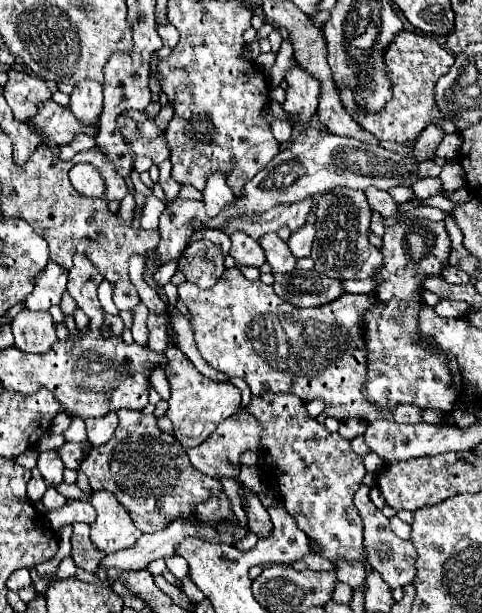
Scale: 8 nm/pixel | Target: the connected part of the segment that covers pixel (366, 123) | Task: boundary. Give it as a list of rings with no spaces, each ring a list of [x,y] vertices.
[[[401,31],[395,35],[391,45],[387,45],[383,59],[385,59],[385,73],[393,83],[393,97],[383,111],[371,113],[371,111],[359,109],[359,105],[353,101],[353,91],[349,87],[339,89],[341,105],[353,117],[353,121],[361,123],[363,129],[373,133],[381,141],[407,143],[407,141],[415,141],[419,133],[429,125],[439,125],[437,121],[455,119],[455,115],[447,115],[439,111],[435,103],[435,83],[453,65],[453,55],[447,49],[443,49],[433,37],[423,33]]]

